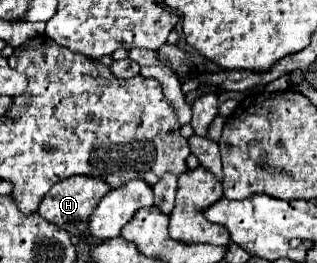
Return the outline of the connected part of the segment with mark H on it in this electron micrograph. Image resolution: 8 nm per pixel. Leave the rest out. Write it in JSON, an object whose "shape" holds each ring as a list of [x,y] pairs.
{"shape":[[[70,176],[50,188],[44,200],[38,206],[38,214],[46,220],[54,222],[58,228],[64,228],[70,236],[86,236],[88,234],[88,220],[94,212],[96,204],[108,194],[110,186],[92,176]]]}

